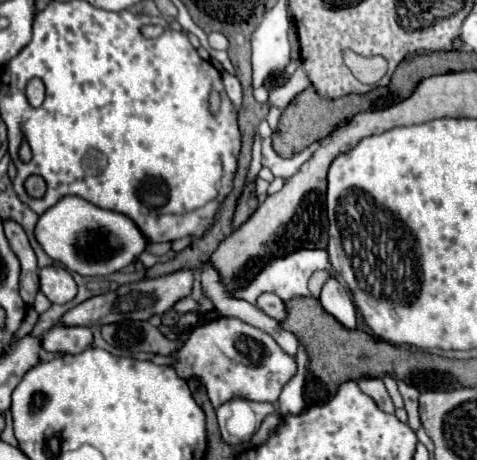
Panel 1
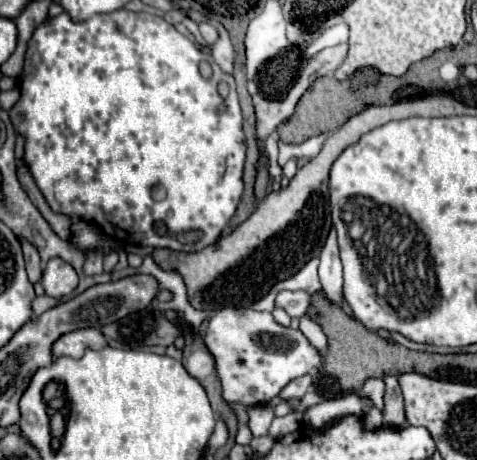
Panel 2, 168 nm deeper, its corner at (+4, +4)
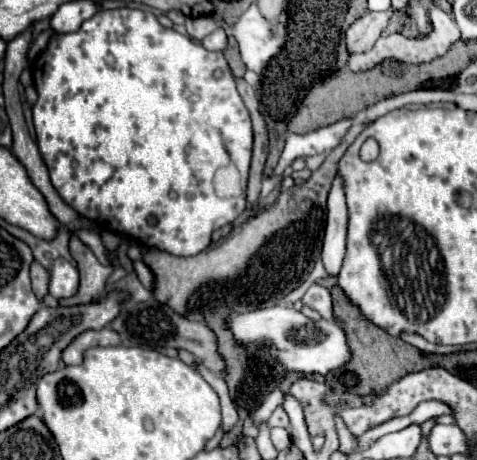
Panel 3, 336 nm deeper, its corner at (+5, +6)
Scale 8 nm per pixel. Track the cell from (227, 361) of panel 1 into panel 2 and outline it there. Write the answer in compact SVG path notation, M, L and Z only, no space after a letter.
M251 308L219 310L209 320L203 342L215 358L223 398L245 406L269 404L291 380L317 370L323 362L301 330L283 328L269 312L257 312Z

